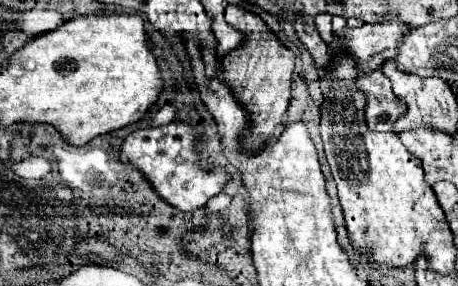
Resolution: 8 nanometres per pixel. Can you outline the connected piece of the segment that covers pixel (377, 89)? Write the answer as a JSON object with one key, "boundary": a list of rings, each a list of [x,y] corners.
{"boundary":[[[382,71],[360,75],[356,79],[356,87],[366,97],[366,123],[374,131],[390,131],[400,115],[404,115],[404,103],[392,93],[392,85],[388,85],[388,77]]]}

